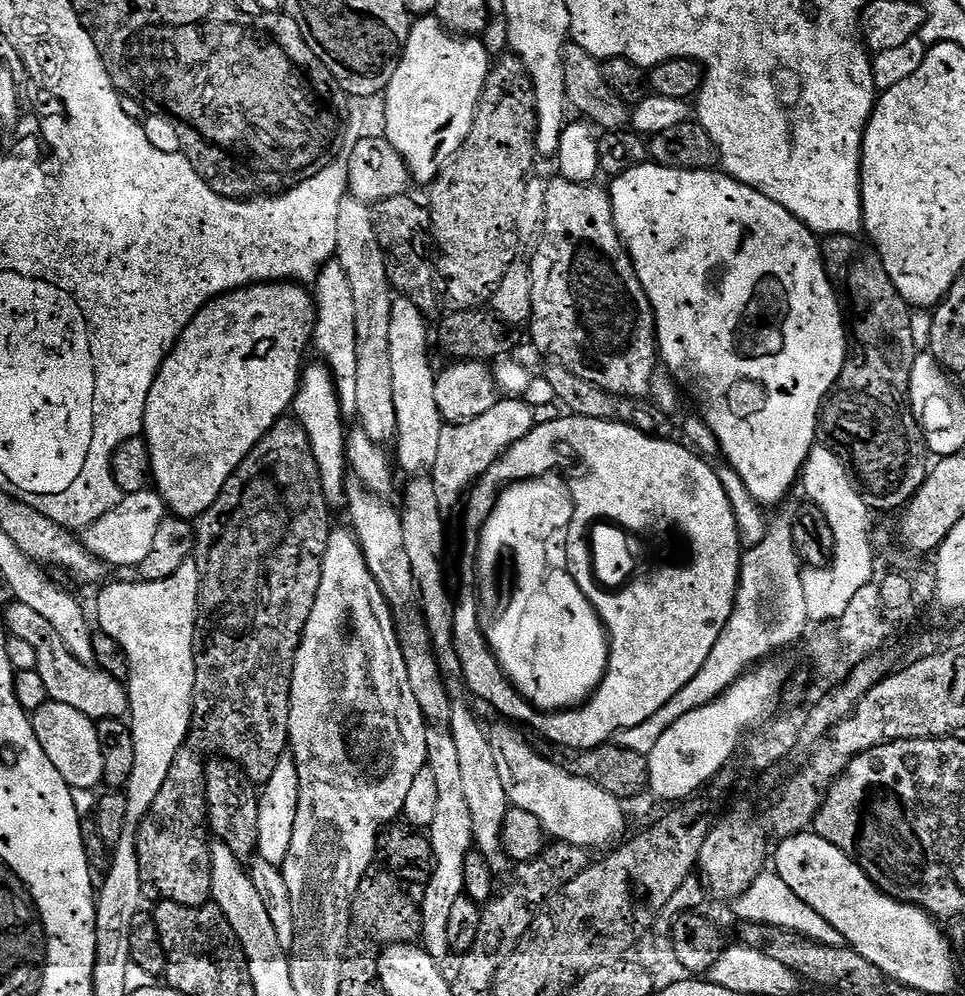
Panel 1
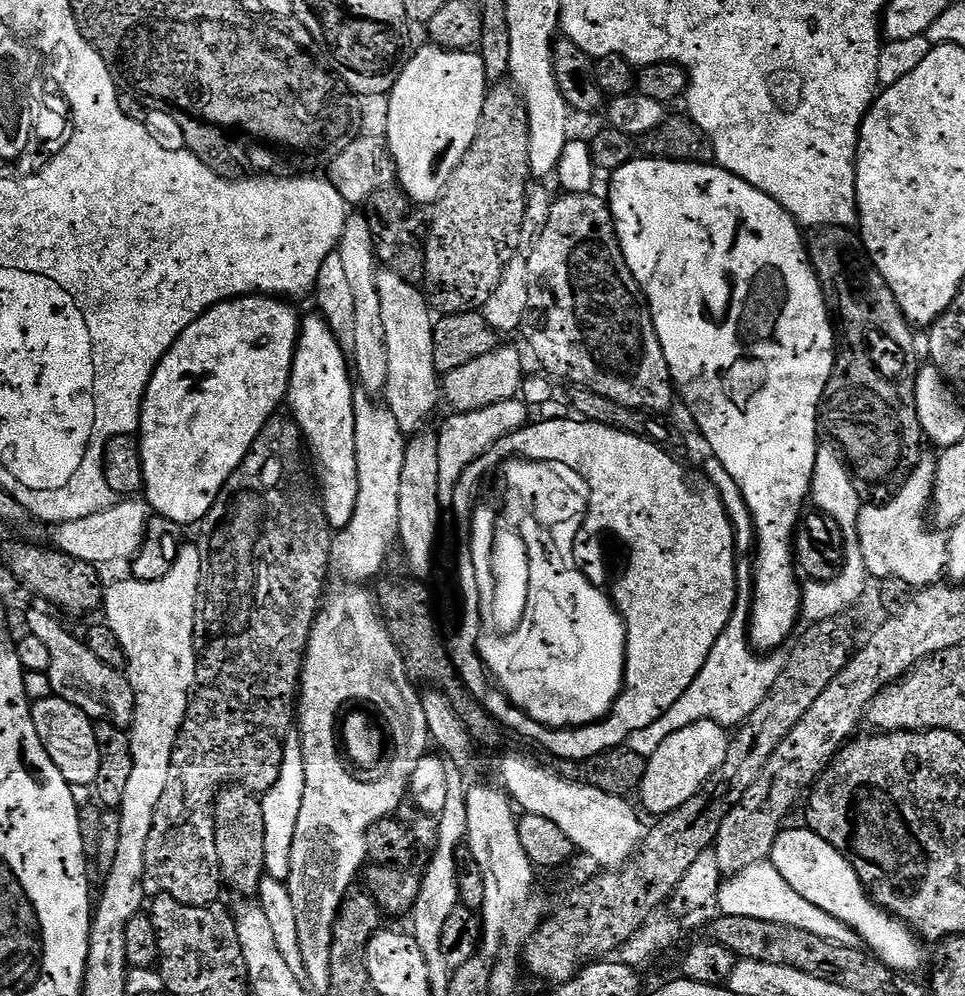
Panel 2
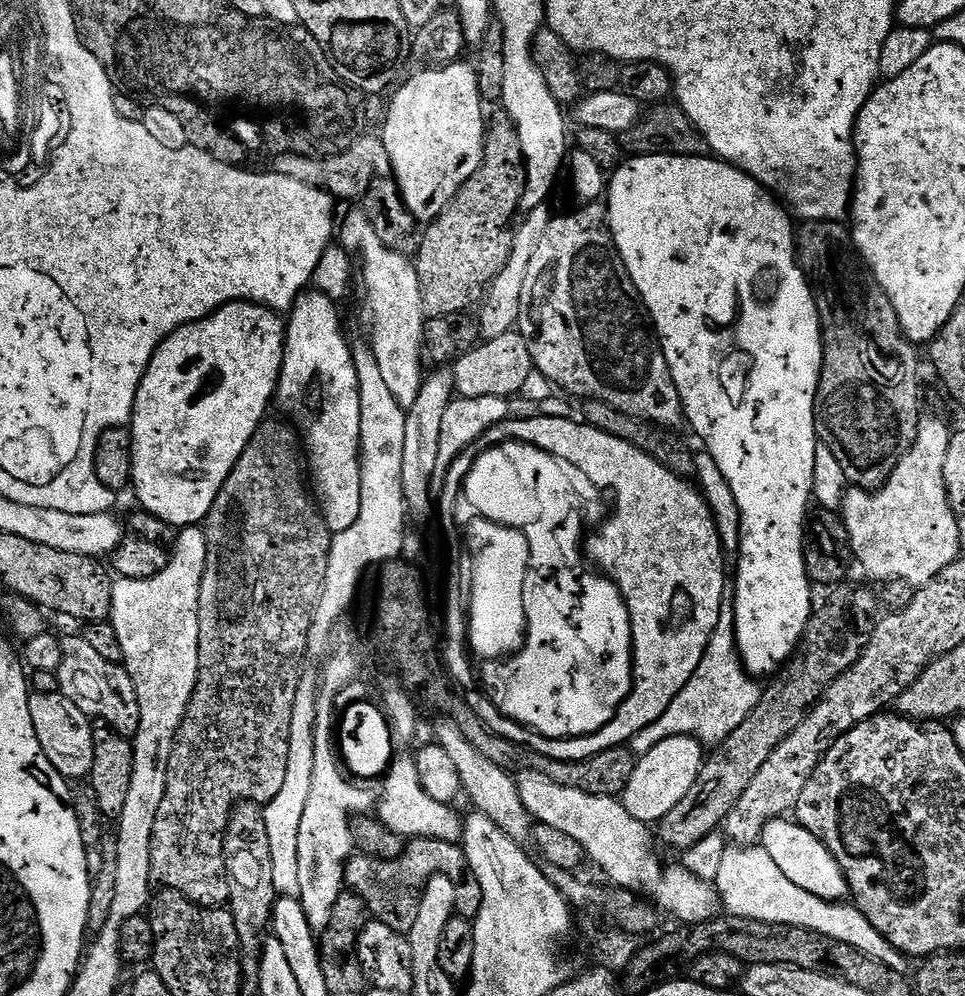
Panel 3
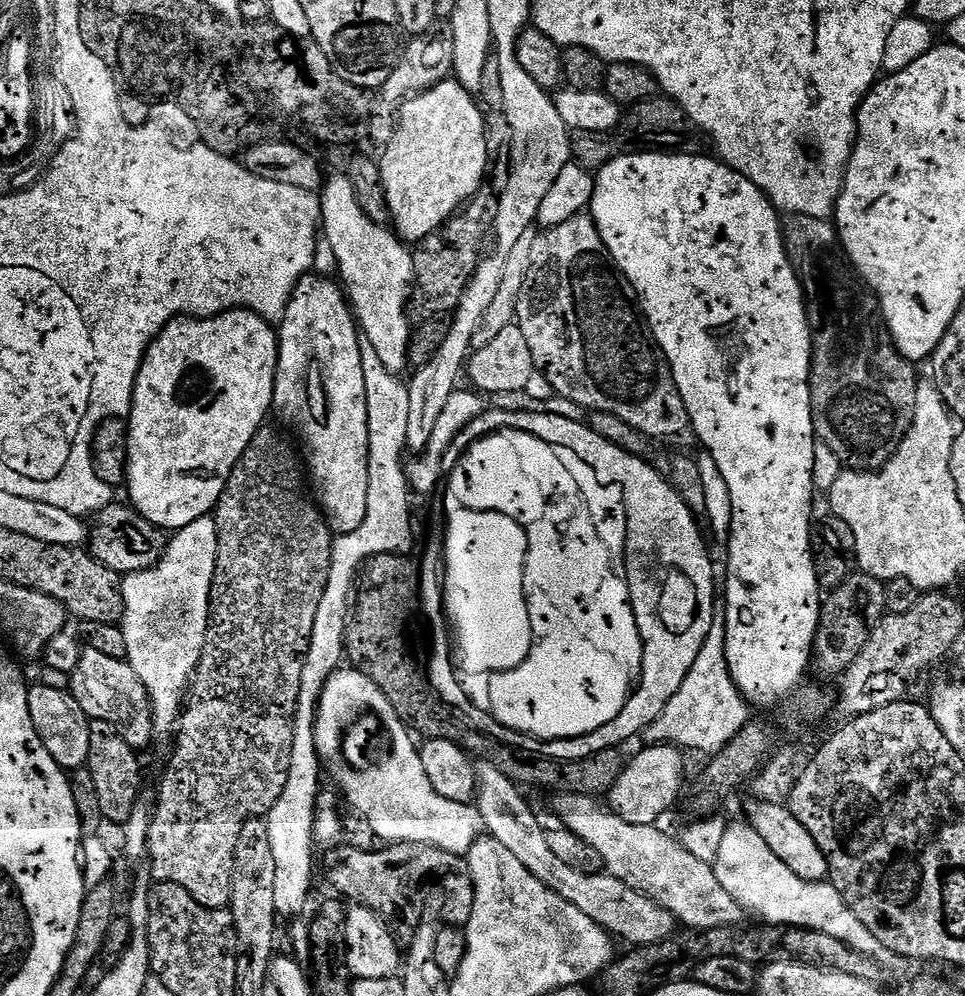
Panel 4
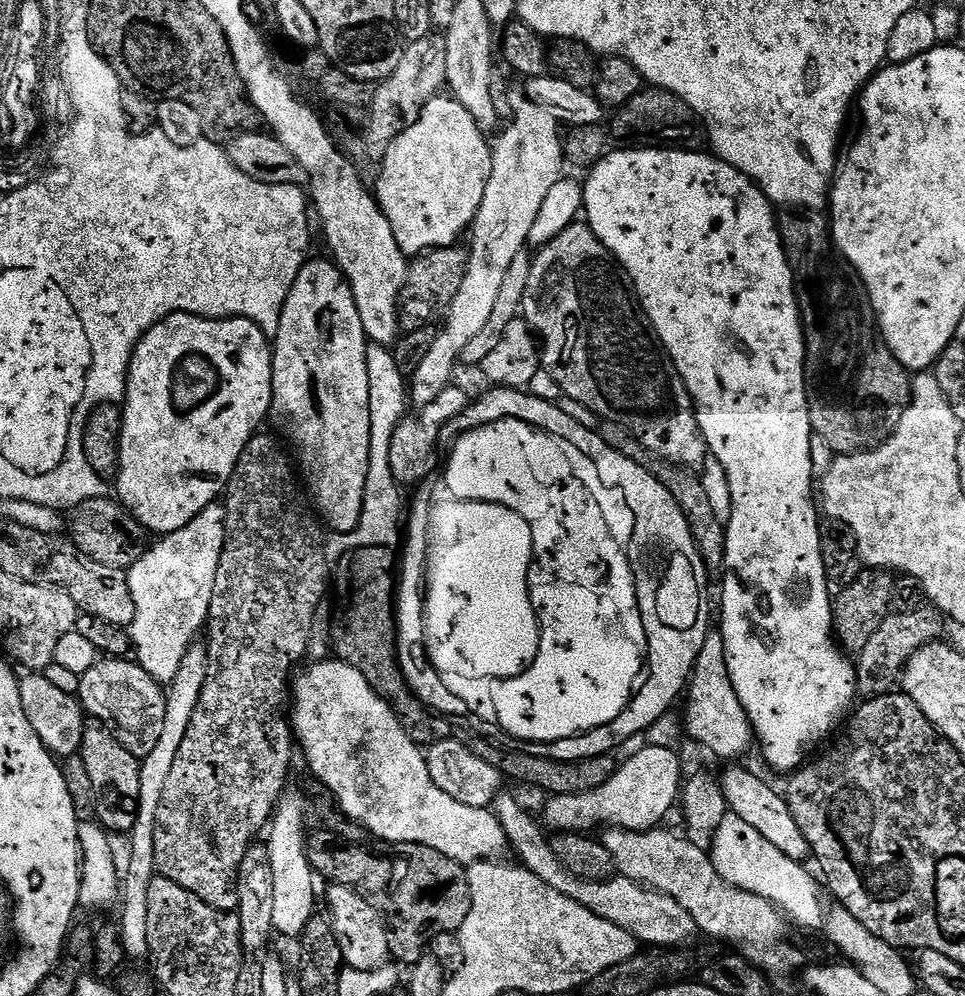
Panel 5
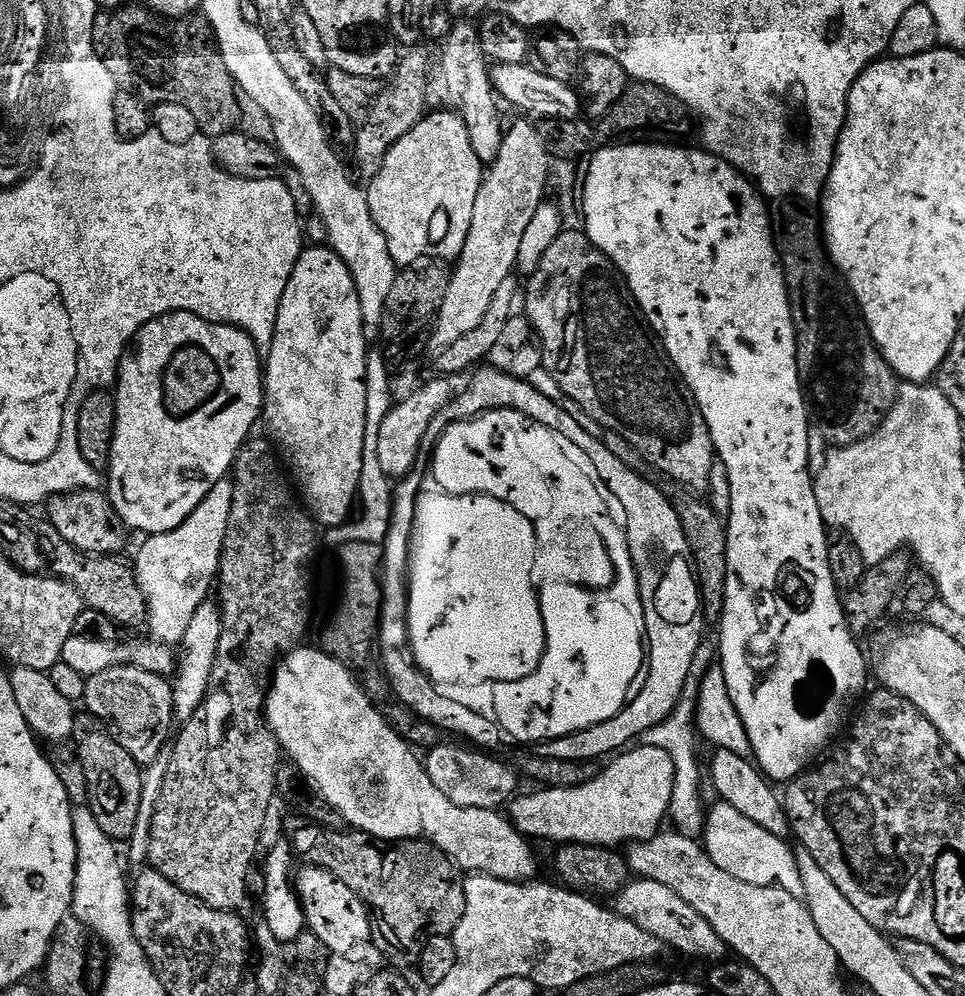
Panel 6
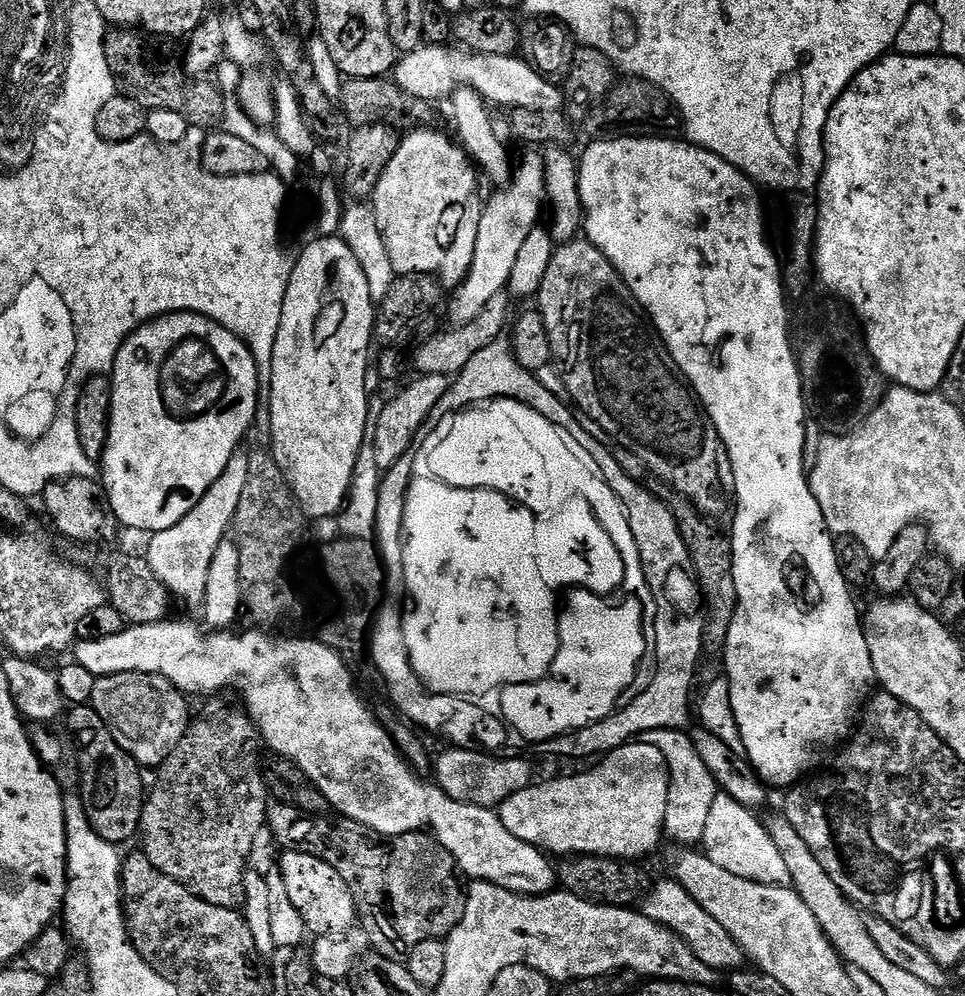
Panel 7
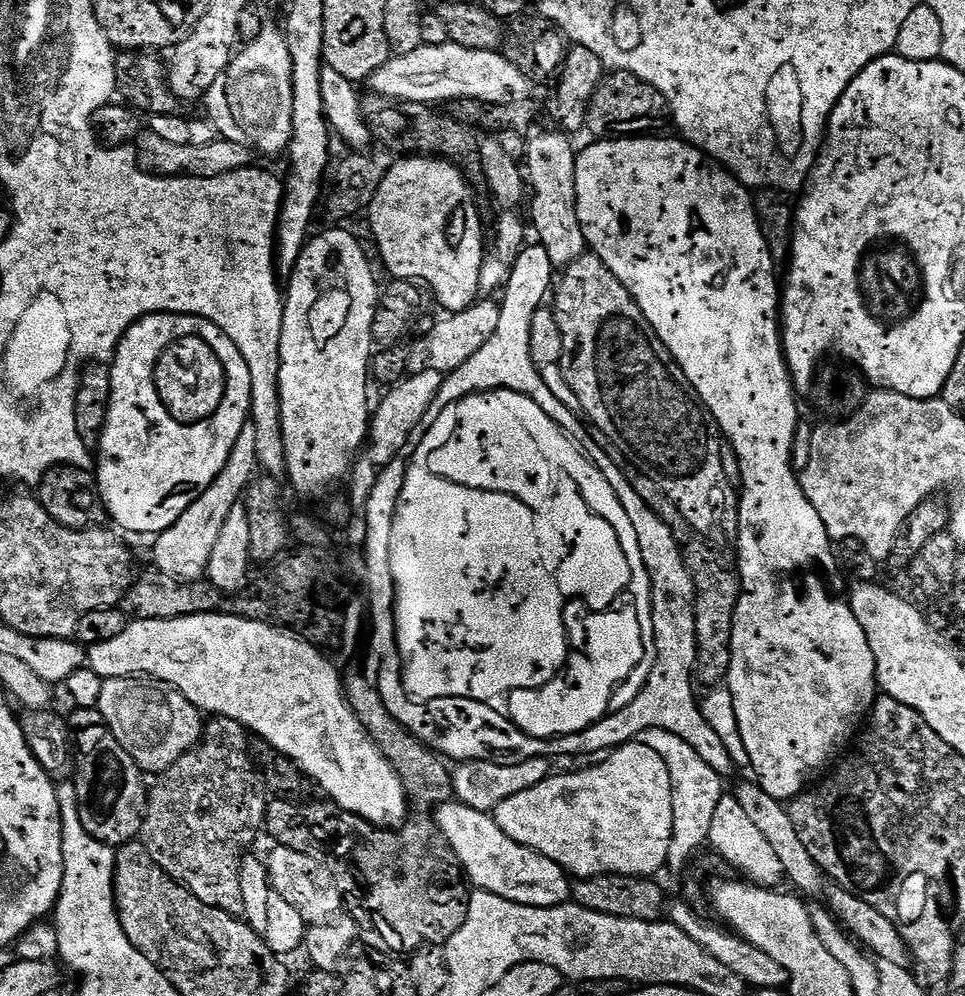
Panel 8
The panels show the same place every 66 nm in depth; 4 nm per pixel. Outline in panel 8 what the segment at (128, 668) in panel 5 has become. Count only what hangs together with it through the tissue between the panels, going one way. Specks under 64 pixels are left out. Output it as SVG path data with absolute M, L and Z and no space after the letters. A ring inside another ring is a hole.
M140 676L105 680L102 698L98 698L96 708L114 738L118 738L118 746L134 758L145 774L159 774L174 766L182 754L200 743L206 732L206 720L200 709L194 707L174 686L161 680Z

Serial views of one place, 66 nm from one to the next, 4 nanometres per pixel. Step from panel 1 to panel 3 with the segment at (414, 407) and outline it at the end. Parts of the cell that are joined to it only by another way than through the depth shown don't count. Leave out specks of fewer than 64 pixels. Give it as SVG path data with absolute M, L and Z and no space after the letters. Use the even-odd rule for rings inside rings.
M354 210L345 220L343 217L338 228L338 240L364 263L361 268L359 265L358 272L359 275L360 272L364 275L364 296L368 299L369 310L372 311L374 334L372 340L370 339L370 347L376 355L378 370L382 370L382 378L385 379L390 394L398 398L405 410L412 408L426 375L426 368L420 365L426 360L426 313L415 263L402 253L390 250L390 247L374 234L373 227L360 210Z

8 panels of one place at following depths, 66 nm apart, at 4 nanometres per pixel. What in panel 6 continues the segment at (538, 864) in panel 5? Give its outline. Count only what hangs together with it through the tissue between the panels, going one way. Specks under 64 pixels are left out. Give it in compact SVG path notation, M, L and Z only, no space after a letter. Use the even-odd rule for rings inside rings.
M633 879L626 887L614 897L614 910L622 918L634 922L636 926L642 926L646 934L654 934L654 938L660 940L661 945L673 948L684 956L693 956L696 960L708 960L707 962L720 962L729 955L730 950L718 938L718 930L694 910L694 906L686 906L683 898L678 898L670 886L662 886L662 882L653 880Z

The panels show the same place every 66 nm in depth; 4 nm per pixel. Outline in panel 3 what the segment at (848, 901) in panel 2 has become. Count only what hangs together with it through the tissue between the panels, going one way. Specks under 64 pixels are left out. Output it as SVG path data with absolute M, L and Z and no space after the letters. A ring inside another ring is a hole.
M792 818L771 820L764 827L762 846L767 849L774 862L778 862L778 868L790 878L796 886L802 886L804 890L833 902L840 902L849 895L848 884L844 881L844 872L838 866L838 862L830 854L830 850L810 830L806 830L801 824Z

